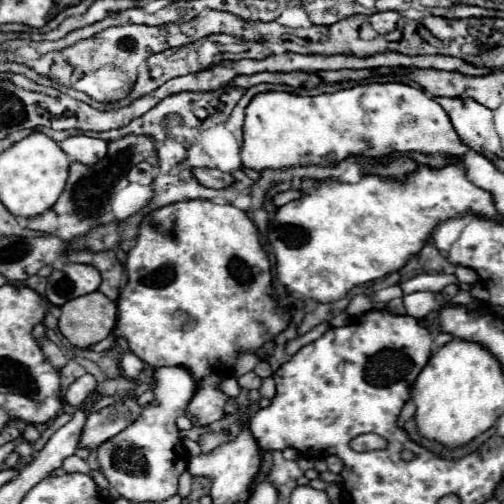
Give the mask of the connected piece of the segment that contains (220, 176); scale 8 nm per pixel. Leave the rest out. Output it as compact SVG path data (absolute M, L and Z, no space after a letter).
M191 169L195 179L205 185L205 187L215 187L215 189L223 189L227 185L233 183L233 177L229 173L223 173L219 169Z

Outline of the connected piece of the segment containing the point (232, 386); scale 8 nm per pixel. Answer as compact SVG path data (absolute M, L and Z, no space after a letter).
M227 377L219 383L219 391L223 391L227 397L237 397L239 395L239 385L235 377Z

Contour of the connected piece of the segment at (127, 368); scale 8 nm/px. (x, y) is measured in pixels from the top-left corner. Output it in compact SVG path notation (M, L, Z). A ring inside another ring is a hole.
M125 351L125 353L121 355L121 369L123 369L123 373L125 373L127 377L137 377L137 375L143 371L143 367L145 367L145 363L143 363L135 353Z

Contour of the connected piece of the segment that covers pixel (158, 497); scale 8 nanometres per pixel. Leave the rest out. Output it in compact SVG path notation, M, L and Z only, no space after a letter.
M185 367L155 369L155 401L147 405L143 415L127 429L107 439L97 447L97 461L101 473L117 489L121 497L131 503L139 501L165 501L177 493L177 479L187 469L187 455L183 439L175 425L177 417L185 413L195 395L197 383Z

